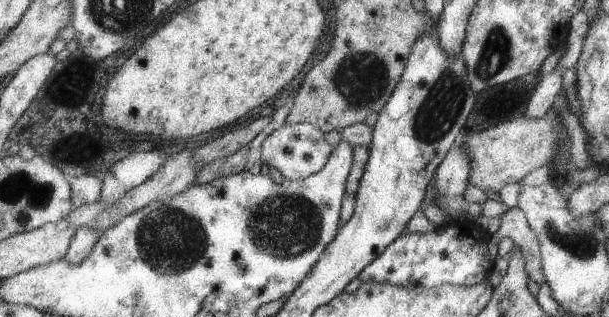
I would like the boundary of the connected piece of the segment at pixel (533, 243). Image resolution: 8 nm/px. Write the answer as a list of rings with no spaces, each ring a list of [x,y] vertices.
[[[518,207],[508,209],[500,218],[501,231],[497,231],[490,238],[490,256],[496,258],[499,241],[503,237],[510,237],[524,257],[528,277],[542,287],[546,284],[546,279],[542,271],[540,241],[536,231],[530,227],[526,215]]]

